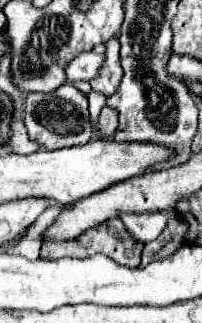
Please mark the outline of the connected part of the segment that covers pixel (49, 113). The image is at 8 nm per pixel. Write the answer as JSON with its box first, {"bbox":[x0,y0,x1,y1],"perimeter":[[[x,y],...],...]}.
{"bbox":[25,82,91,150],"perimeter":[[[67,82],[55,92],[29,92],[25,98],[25,126],[29,130],[29,138],[43,144],[47,150],[87,144],[91,140],[87,96]]]}

